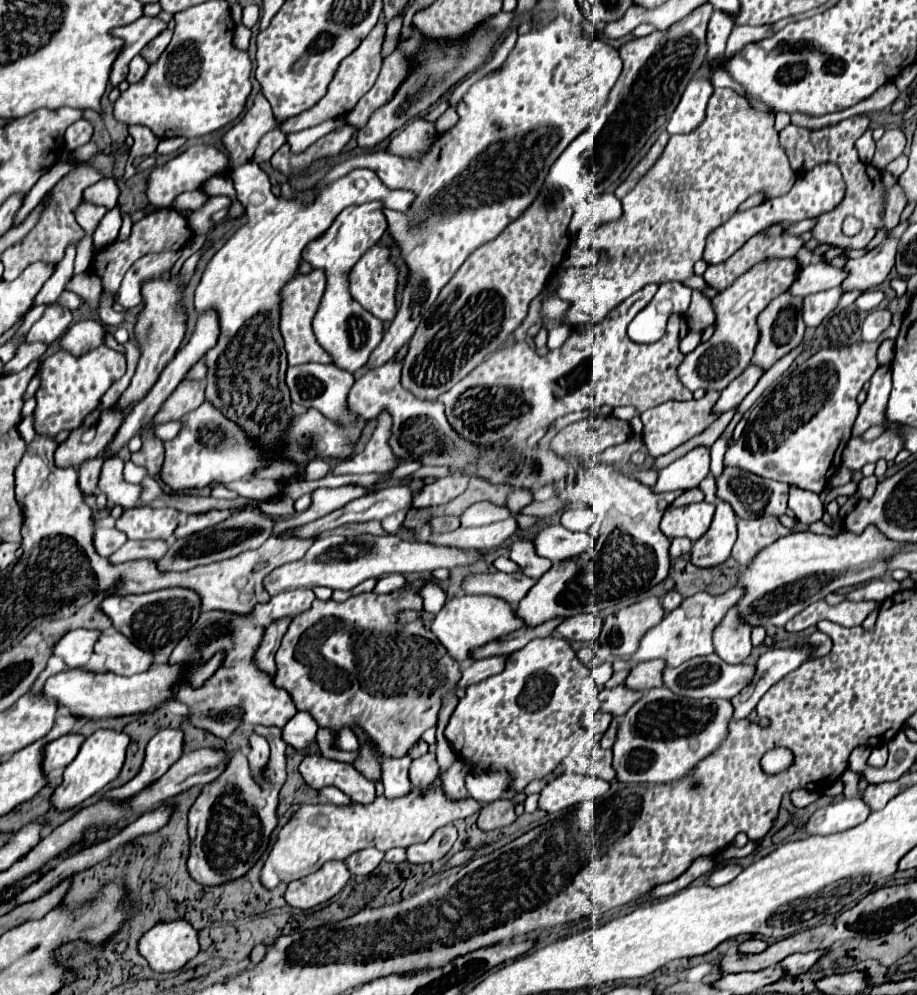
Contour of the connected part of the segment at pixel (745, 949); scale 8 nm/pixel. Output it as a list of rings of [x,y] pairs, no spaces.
[[[747,939],[739,943],[739,953],[759,953],[765,949],[767,949],[767,943],[763,939]]]

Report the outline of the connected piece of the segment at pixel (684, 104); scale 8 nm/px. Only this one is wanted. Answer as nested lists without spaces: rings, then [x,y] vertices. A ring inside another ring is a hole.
[[[693,79],[687,85],[675,113],[667,123],[669,135],[691,133],[695,127],[699,127],[699,123],[703,123],[705,119],[705,109],[711,93],[713,93],[713,87],[707,79]]]

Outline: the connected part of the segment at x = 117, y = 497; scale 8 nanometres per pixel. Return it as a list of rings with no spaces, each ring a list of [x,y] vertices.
[[[111,457],[103,463],[101,477],[99,477],[99,491],[103,491],[109,503],[117,503],[123,509],[135,507],[141,501],[141,485],[131,485],[123,479],[123,459]]]

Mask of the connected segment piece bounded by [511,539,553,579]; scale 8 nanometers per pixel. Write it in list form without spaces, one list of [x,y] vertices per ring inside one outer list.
[[[529,539],[513,543],[513,547],[511,547],[511,561],[515,561],[521,567],[521,571],[527,577],[533,577],[533,579],[539,579],[553,565],[549,559],[543,559],[543,557],[539,557],[535,553],[533,543]]]

